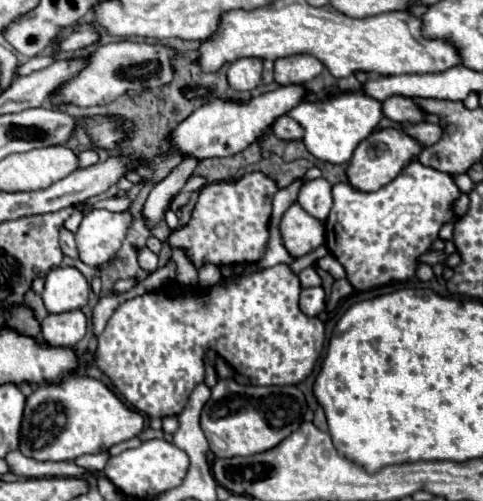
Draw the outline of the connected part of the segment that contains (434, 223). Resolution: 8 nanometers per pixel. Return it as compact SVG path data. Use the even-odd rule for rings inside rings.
M411 160L401 174L375 192L359 192L346 183L332 187L333 206L325 244L347 270L347 280L355 290L371 290L391 282L405 282L415 276L417 256L429 250L439 228L453 220L453 202L459 188L451 174Z

